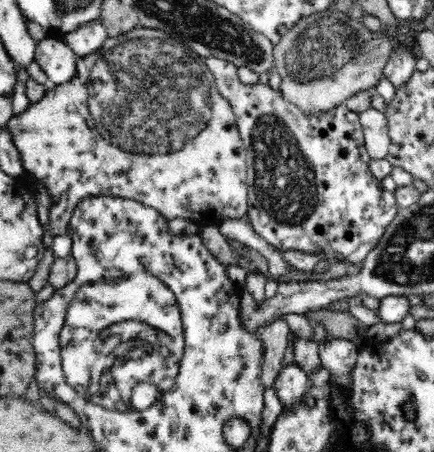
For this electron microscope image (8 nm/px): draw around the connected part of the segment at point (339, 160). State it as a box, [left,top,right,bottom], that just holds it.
[206,57,400,266]

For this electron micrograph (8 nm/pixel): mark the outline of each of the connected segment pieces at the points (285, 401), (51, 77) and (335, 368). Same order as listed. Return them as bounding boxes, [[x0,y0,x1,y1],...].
[[274,362,307,409],[34,35,78,85],[317,339,358,398]]

